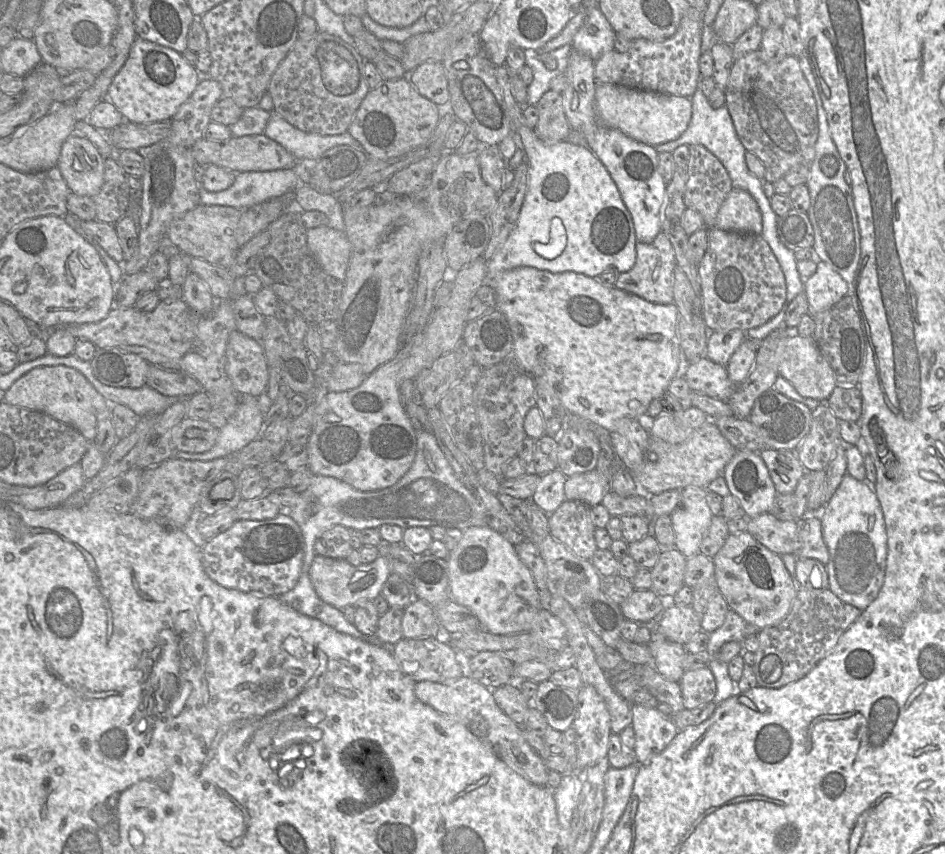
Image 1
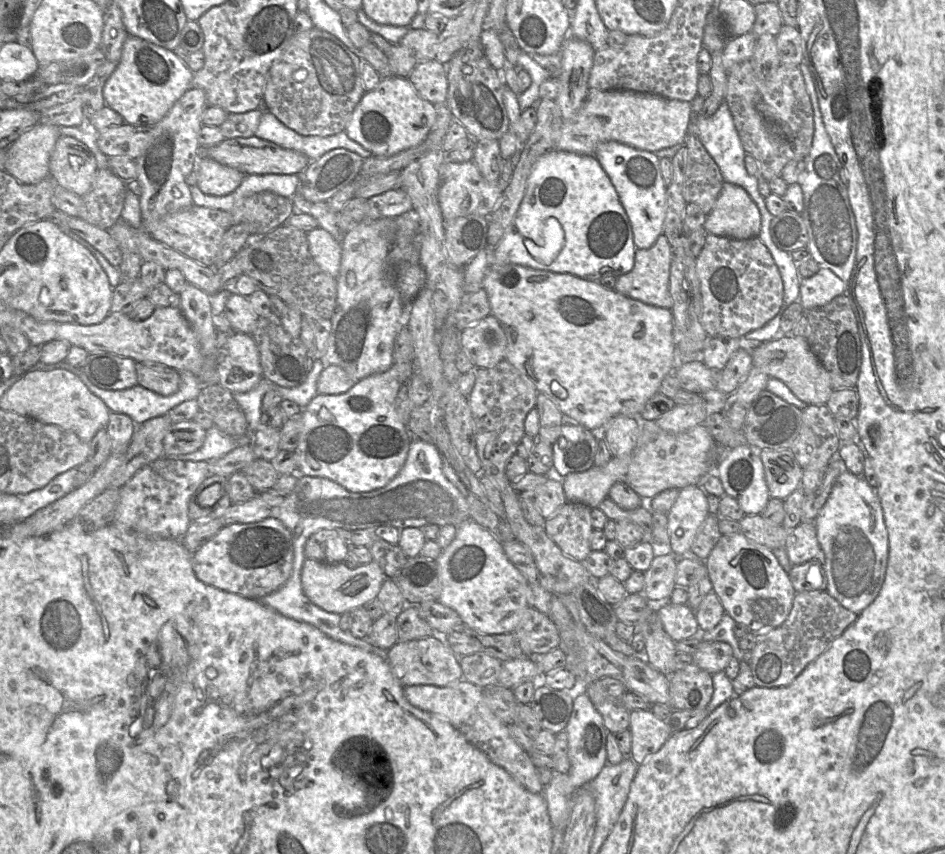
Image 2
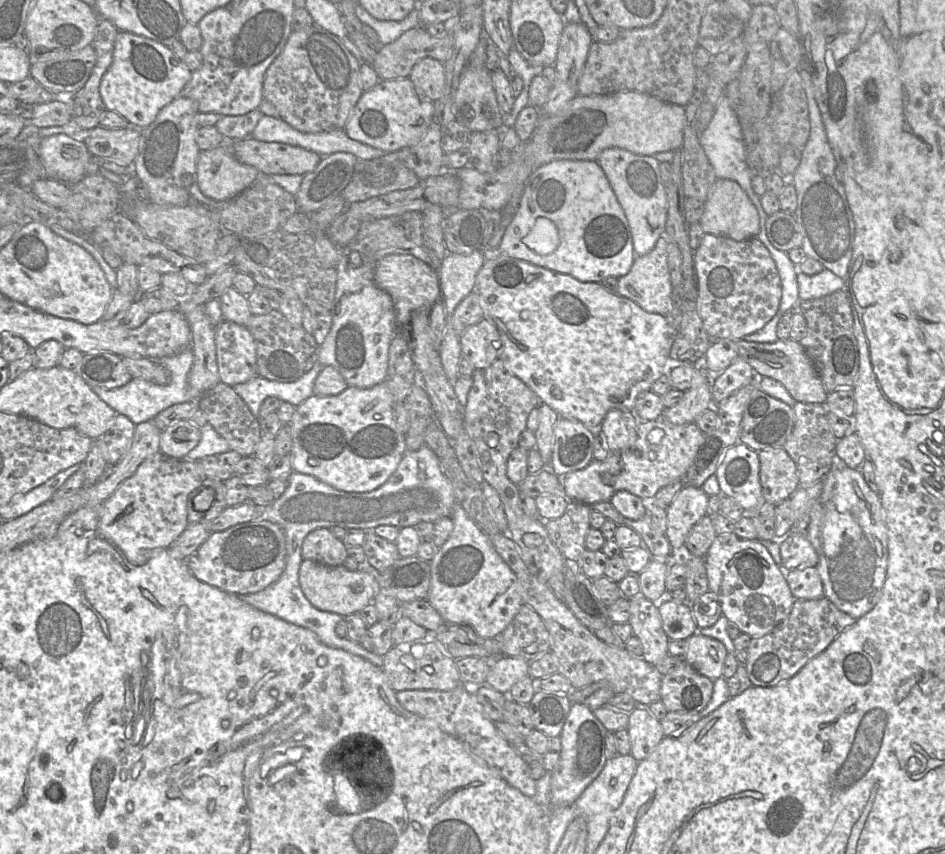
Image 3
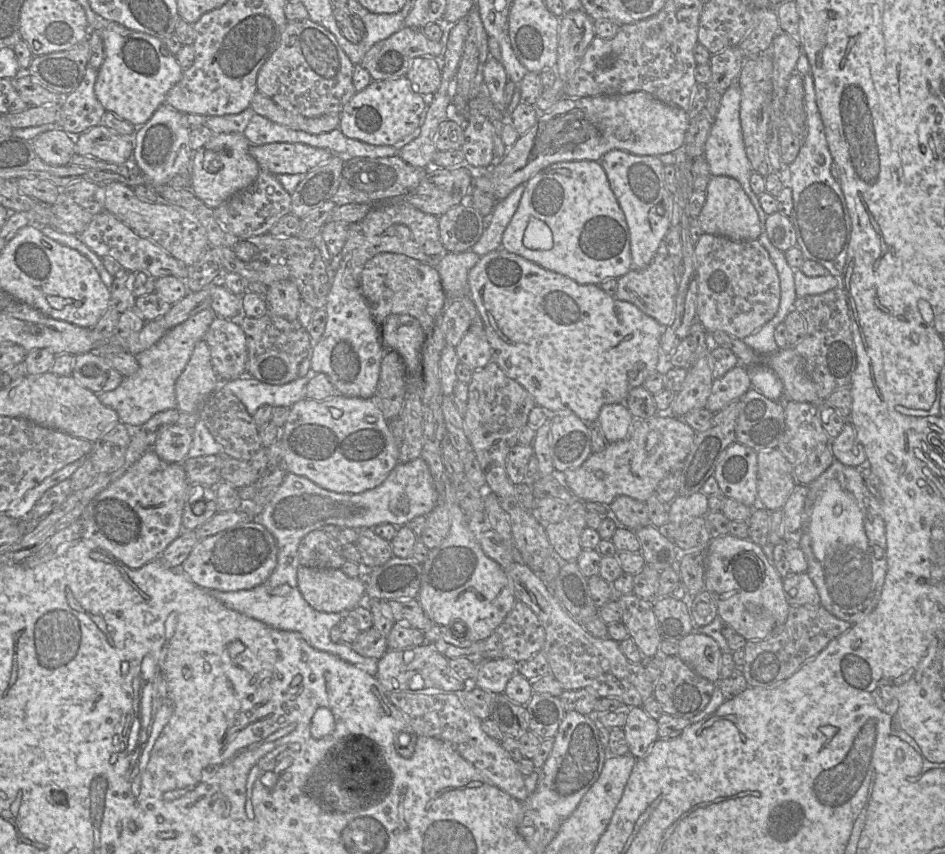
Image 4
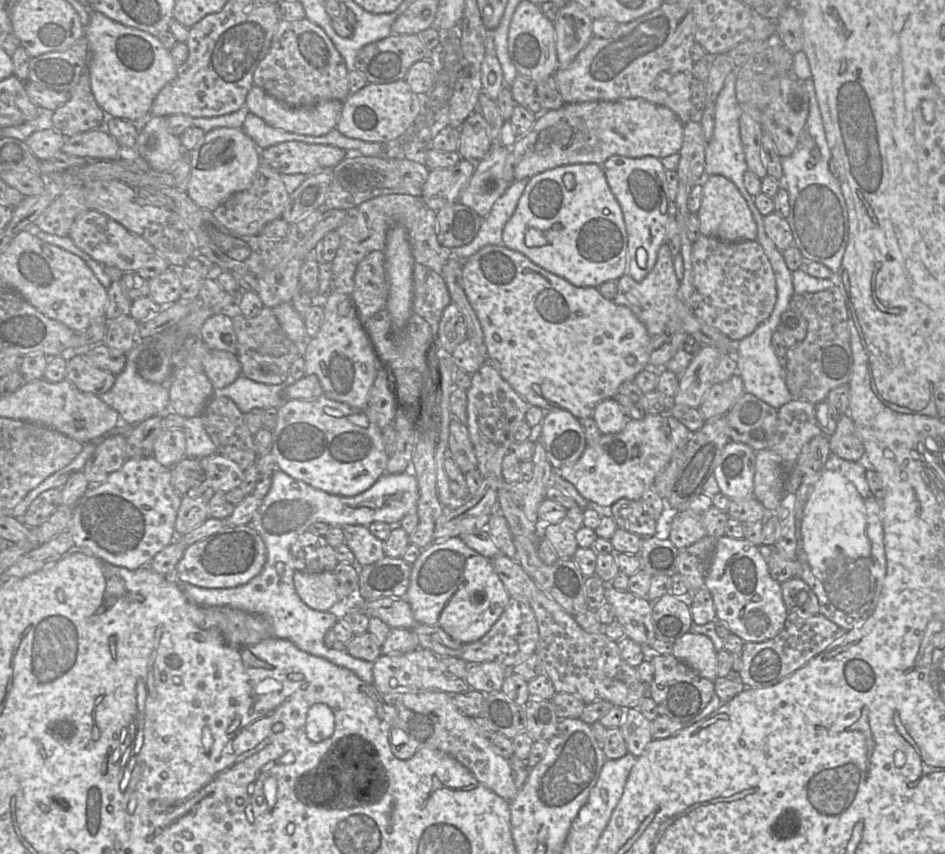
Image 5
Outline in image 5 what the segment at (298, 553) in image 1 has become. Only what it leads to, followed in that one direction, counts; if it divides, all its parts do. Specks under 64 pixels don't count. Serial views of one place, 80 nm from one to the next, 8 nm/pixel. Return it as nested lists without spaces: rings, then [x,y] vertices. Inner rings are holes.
[[[249,524],[226,525],[215,534],[187,546],[173,576],[179,584],[204,588],[236,587],[261,572],[266,556],[263,539]]]

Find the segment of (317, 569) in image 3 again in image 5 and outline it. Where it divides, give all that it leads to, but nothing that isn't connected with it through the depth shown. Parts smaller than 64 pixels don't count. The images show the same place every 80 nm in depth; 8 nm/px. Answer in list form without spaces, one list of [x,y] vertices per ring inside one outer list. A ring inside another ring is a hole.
[[[296,570],[293,580],[297,594],[310,608],[329,611],[341,606],[341,600],[336,593],[336,577],[332,571]]]

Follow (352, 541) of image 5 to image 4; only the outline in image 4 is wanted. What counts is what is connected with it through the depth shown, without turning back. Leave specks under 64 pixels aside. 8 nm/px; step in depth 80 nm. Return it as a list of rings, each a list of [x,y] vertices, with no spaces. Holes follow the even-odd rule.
[[[372,528],[357,531],[355,545],[362,557],[361,566],[364,569],[380,566],[394,556],[391,543],[376,535]]]

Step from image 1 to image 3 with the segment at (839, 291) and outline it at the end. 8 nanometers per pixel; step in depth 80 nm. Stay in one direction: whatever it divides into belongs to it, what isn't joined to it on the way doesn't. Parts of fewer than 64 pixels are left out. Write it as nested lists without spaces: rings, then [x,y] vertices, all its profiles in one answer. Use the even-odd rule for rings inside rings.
[[[825,268],[815,275],[806,275],[798,270],[797,282],[800,301],[821,298],[845,288],[845,279]]]

